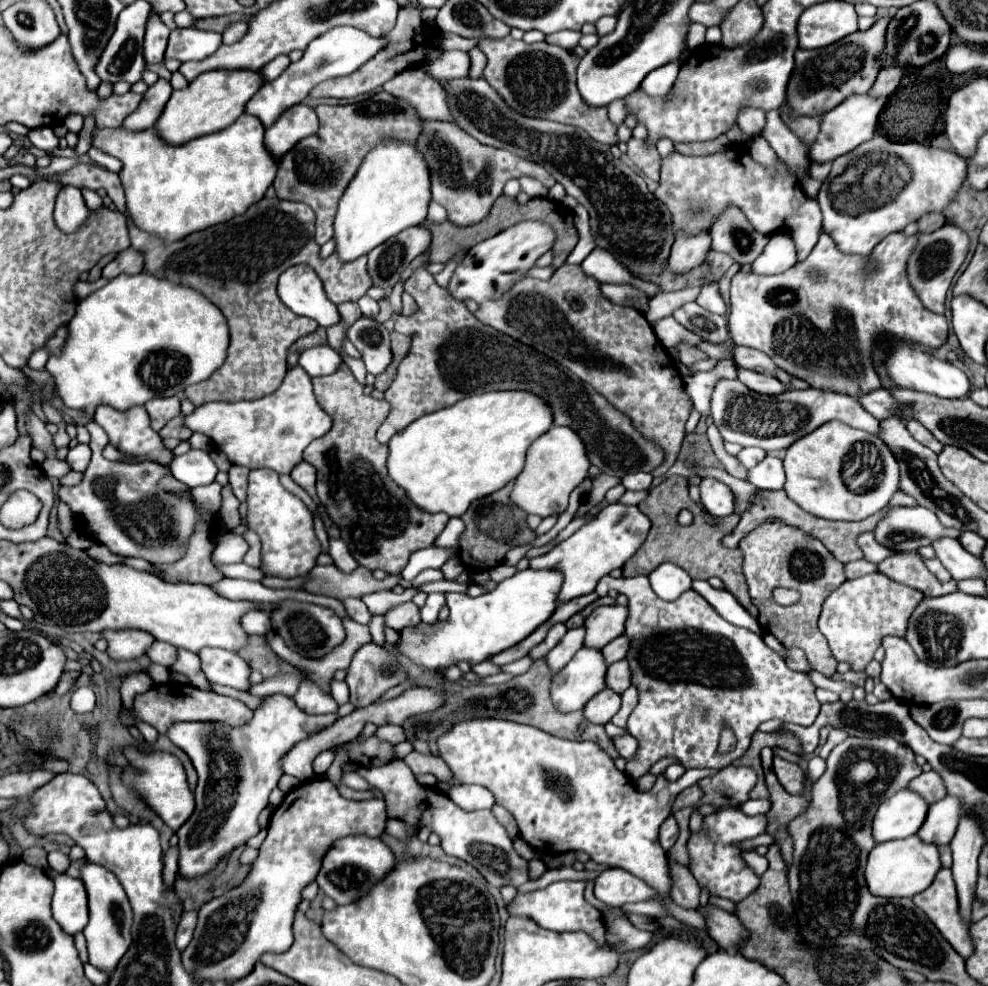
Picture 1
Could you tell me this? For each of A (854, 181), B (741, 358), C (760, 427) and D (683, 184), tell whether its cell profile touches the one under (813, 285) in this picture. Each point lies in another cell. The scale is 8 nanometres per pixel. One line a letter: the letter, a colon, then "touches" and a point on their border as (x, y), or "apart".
A: touches (840, 249)
B: touches (761, 350)
C: touches (834, 391)
D: touches (812, 248)

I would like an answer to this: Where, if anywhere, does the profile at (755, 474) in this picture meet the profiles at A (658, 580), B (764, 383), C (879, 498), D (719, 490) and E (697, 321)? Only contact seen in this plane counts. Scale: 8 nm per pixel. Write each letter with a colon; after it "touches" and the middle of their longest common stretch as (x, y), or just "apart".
A: apart
B: apart
C: touches (784, 474)
D: apart
E: apart

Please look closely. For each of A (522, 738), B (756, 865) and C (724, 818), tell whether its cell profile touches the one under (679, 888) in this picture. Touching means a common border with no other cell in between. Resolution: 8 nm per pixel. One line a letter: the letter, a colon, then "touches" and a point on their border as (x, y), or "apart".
A: touches (669, 877)
B: apart
C: touches (694, 876)

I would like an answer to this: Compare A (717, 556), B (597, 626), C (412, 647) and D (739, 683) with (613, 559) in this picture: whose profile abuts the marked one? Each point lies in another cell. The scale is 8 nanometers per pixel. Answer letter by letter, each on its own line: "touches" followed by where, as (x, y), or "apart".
A: touches (646, 536)
B: apart
C: touches (553, 568)
D: touches (600, 579)

